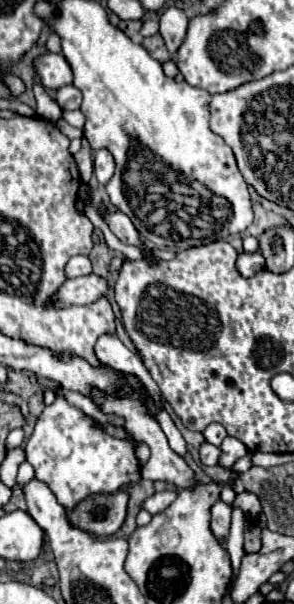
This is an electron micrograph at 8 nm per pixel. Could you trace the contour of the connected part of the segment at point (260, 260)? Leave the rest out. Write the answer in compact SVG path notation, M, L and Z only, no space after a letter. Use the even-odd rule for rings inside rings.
M241 253L239 259L237 259L237 271L239 271L245 279L253 277L255 273L259 273L259 271L263 271L263 269L265 269L265 257L263 257L261 253L253 253L253 255Z

